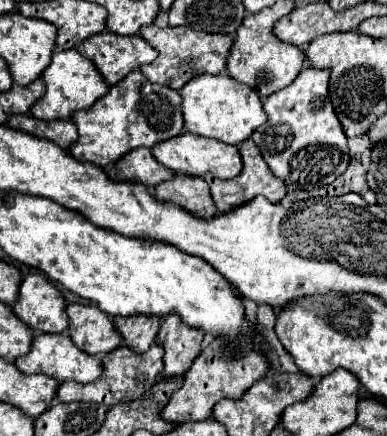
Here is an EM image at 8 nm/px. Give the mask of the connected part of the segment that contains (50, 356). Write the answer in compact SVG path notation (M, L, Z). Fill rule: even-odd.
M40 334L34 338L32 342L32 350L16 360L16 366L20 368L20 372L24 374L46 374L56 378L58 382L66 382L66 380L76 380L80 384L92 382L98 376L102 376L102 362L100 358L94 358L86 352L82 352L70 338L68 334Z

